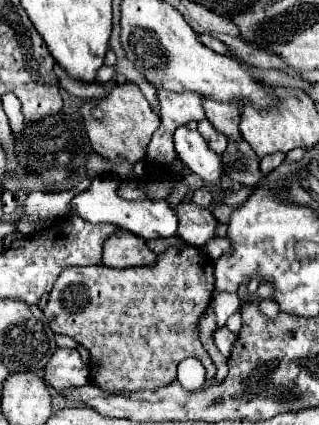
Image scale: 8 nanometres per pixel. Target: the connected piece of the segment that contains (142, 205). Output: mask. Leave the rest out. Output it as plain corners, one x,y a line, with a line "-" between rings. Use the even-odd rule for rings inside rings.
115,175
95,177
89,189
77,193
71,199
71,211
67,215
77,215
89,223
111,223
143,239
175,237
177,235
177,215
165,201
127,201
115,191

